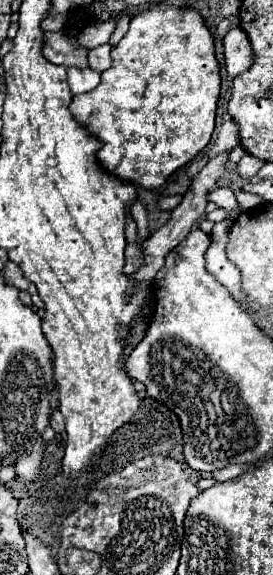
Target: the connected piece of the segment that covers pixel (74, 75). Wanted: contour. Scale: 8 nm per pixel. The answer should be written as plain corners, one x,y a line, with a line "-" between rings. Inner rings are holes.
67,68
67,76
69,76
69,86
71,86
73,94
89,92
101,80
101,74
93,68
83,68
83,70
81,68

